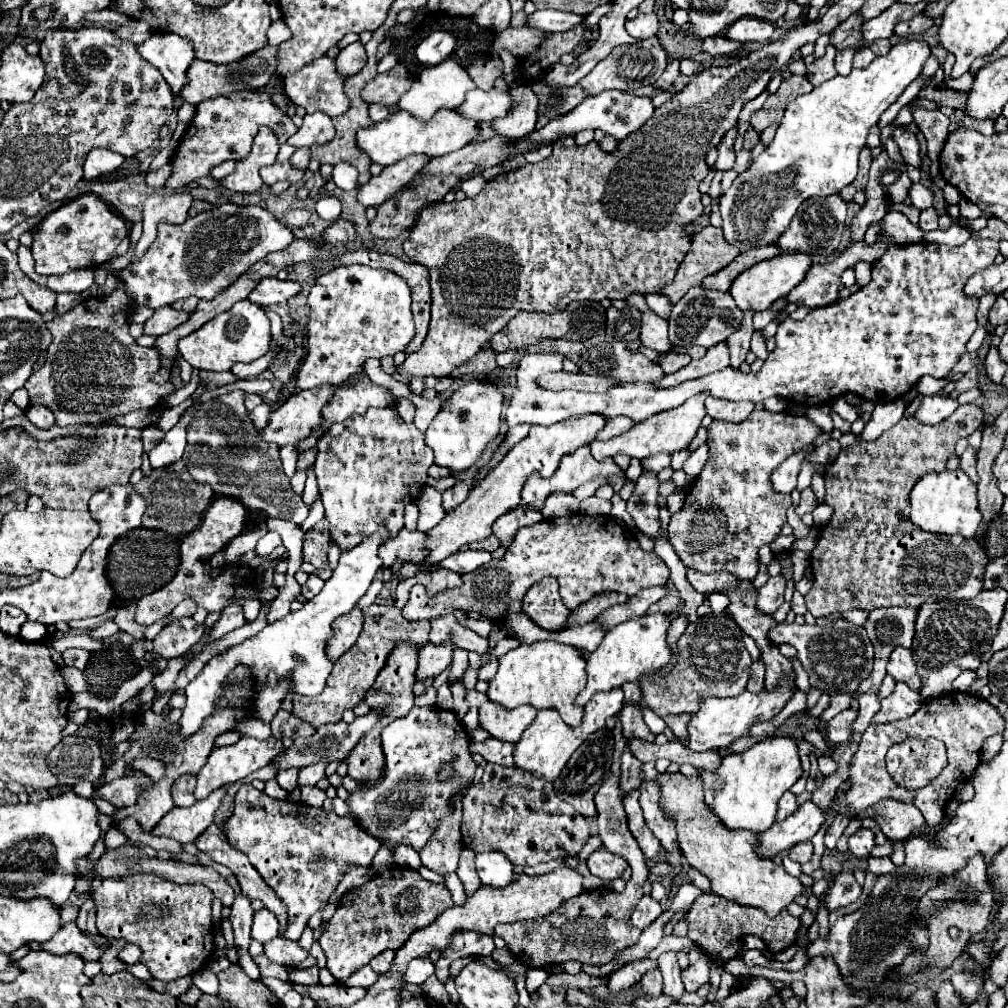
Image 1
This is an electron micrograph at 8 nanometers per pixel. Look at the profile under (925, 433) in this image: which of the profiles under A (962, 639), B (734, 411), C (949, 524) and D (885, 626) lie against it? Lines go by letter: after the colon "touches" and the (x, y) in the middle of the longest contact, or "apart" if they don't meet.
A: touches (949, 599)
B: apart
C: touches (910, 492)
D: touches (892, 606)

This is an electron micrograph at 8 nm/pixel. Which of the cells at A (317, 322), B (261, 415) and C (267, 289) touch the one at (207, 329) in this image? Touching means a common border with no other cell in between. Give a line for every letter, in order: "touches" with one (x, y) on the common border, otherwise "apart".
A: apart
B: apart
C: touches (254, 302)

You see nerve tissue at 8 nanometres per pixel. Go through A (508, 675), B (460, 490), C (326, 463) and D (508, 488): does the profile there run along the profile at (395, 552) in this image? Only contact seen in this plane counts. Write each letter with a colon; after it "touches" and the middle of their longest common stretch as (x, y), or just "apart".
A: apart
B: apart
C: touches (395, 535)
D: touches (424, 548)

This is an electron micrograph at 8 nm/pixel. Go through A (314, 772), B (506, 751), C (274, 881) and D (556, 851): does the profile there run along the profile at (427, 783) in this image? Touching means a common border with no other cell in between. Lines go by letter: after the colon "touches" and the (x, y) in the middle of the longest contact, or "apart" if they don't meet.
A: apart
B: touches (467, 748)
C: touches (361, 829)
D: touches (465, 789)

